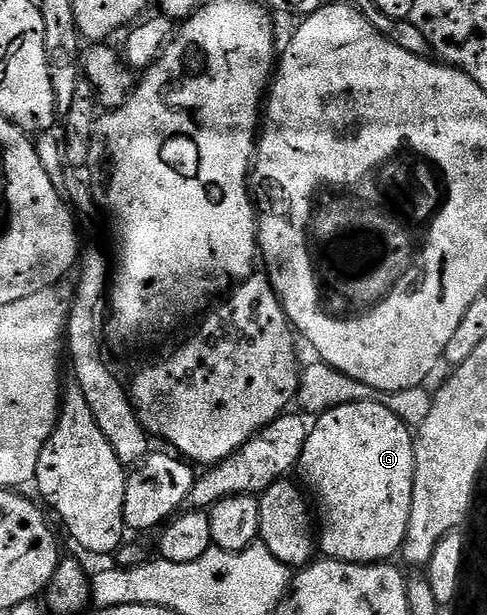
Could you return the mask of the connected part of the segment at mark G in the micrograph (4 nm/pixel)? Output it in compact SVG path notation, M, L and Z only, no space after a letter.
M373 398L358 403L342 404L319 414L314 420L314 428L308 437L308 445L304 445L300 471L310 478L316 494L322 498L326 506L326 528L321 528L322 543L320 539L321 554L327 559L347 559L349 563L380 563L393 560L399 554L406 540L412 517L412 499L414 497L414 474L416 473L416 457L414 456L414 435L408 424L392 410L385 402L376 403Z

